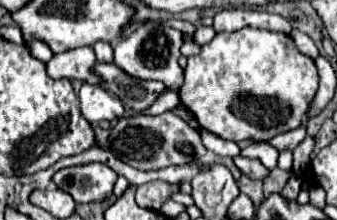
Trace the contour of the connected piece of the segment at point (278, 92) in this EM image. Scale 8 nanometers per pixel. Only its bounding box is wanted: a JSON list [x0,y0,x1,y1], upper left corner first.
[180,27,318,141]

